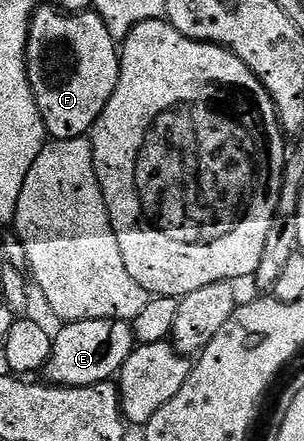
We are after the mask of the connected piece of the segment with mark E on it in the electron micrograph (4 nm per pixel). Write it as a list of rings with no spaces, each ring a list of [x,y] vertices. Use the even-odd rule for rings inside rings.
[[[80,320],[68,322],[54,338],[54,351],[48,360],[44,374],[55,386],[101,386],[111,381],[121,371],[128,356],[135,350],[134,327],[129,322],[120,320]]]

